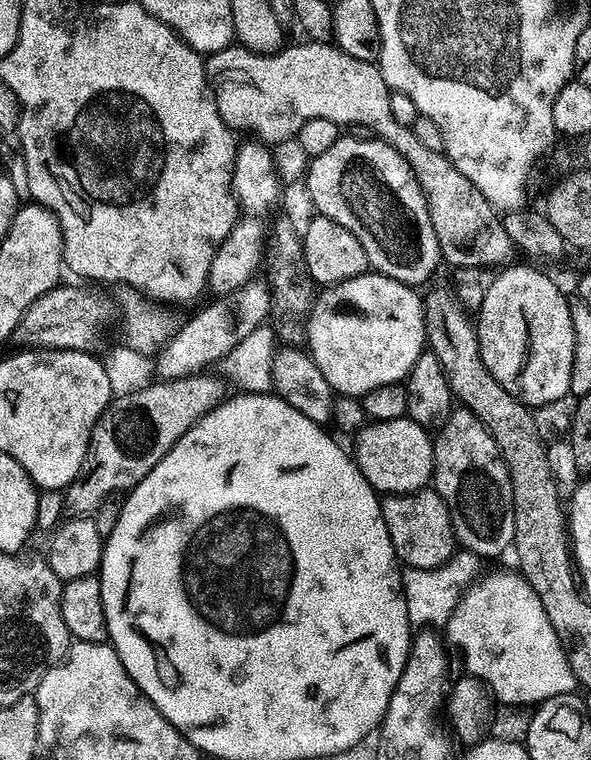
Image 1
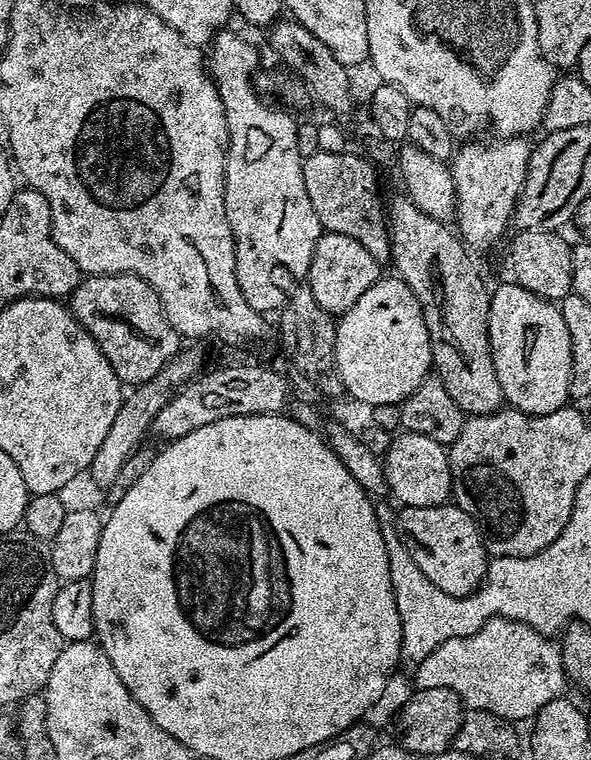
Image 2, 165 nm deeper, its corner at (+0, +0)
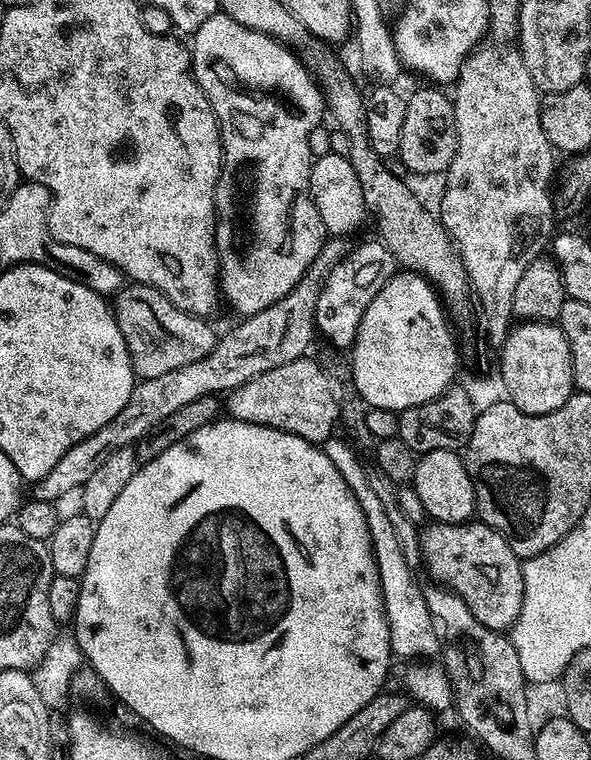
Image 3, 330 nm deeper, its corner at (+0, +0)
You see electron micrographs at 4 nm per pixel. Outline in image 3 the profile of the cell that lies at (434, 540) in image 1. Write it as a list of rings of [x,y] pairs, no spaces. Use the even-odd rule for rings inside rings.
[[[436,522],[431,526],[429,532],[423,533],[422,541],[423,561],[436,575],[433,577],[455,591],[483,626],[501,633],[511,629],[522,610],[524,569],[508,539],[483,522]]]

